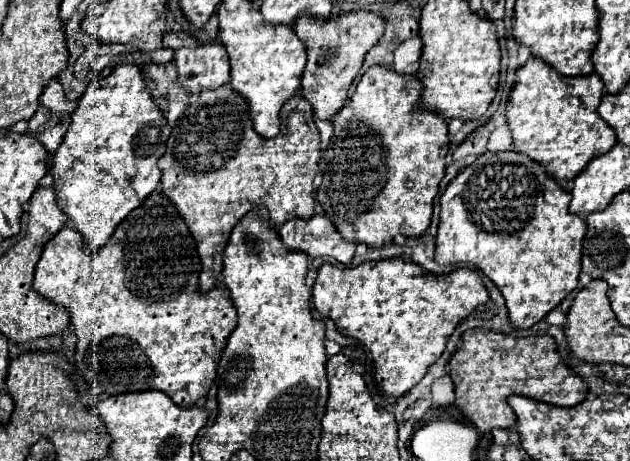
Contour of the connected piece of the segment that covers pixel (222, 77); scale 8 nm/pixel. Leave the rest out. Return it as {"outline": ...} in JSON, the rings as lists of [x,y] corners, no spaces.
{"outline":[[[185,31],[168,32],[176,34],[182,40],[182,46],[175,51],[175,67],[177,67],[177,81],[179,85],[183,87],[185,93],[189,95],[197,95],[199,91],[205,91],[205,89],[213,89],[213,87],[221,87],[229,81],[229,57],[227,57],[227,51],[225,47],[219,43],[219,41],[211,41],[211,43],[201,43],[195,41],[195,38],[191,37]]]}

